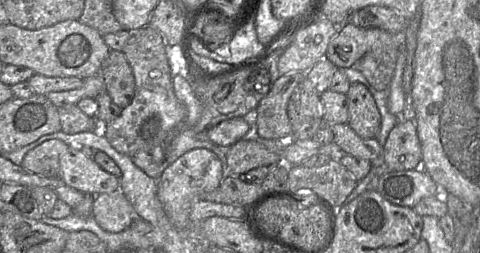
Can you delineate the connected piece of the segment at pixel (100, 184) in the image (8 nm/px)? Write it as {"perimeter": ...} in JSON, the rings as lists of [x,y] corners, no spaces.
{"perimeter":[[[68,147],[61,155],[59,167],[64,184],[84,194],[96,196],[120,189],[119,178],[103,170],[82,149]]]}

